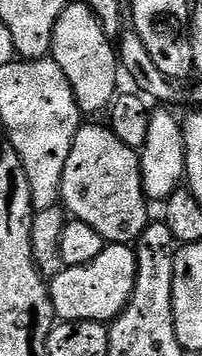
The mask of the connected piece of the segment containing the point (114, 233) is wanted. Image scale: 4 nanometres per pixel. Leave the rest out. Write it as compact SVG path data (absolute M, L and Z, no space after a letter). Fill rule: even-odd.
M97 124L78 127L69 147L65 165L61 170L59 183L59 204L72 219L83 222L95 230L101 239L111 244L132 245L150 223L151 217L145 213L146 199L141 188L138 174L138 157L134 149L120 144L113 133Z

